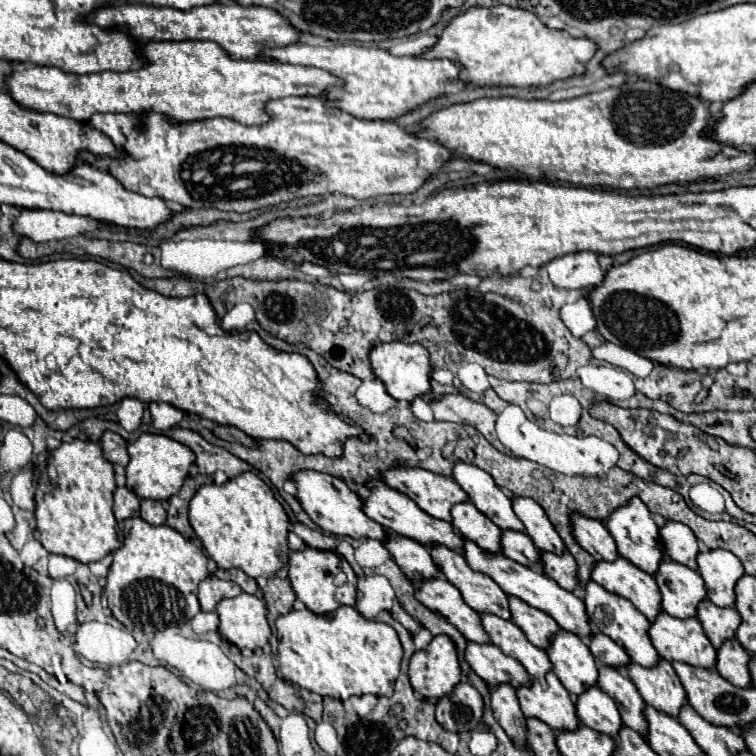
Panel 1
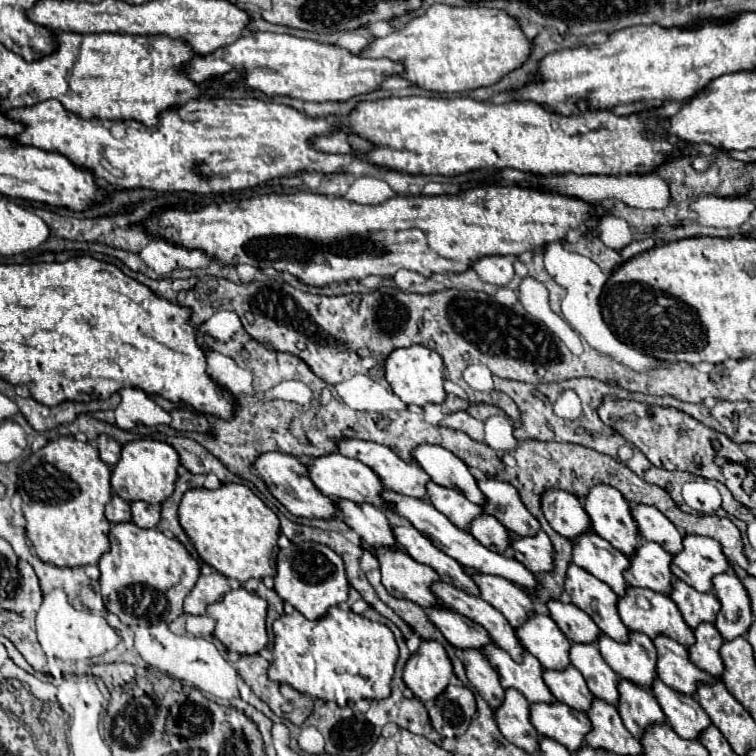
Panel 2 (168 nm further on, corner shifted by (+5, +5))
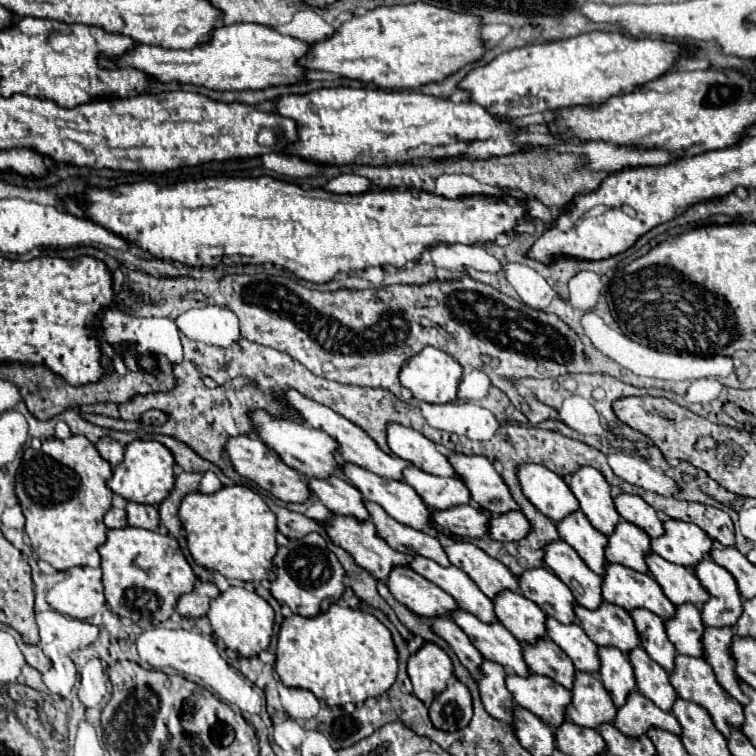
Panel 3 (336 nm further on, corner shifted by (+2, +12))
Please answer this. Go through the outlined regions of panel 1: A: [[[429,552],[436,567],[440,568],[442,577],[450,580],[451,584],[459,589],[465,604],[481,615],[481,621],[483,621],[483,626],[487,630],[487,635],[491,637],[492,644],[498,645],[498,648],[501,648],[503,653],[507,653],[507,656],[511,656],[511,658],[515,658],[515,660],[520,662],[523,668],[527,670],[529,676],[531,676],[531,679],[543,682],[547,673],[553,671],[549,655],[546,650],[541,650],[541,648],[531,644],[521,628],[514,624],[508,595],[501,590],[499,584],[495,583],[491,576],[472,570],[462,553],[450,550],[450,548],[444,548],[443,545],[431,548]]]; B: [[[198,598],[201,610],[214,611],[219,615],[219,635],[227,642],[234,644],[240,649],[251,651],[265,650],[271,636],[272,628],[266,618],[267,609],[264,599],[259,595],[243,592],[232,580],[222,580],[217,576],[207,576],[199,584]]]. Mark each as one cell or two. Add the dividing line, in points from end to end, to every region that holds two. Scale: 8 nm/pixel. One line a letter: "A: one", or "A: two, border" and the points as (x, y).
A: two, border (481, 615), (483, 613), (491, 613), (511, 621)
B: two, border (241, 590), (233, 597), (221, 599), (216, 604), (214, 610)

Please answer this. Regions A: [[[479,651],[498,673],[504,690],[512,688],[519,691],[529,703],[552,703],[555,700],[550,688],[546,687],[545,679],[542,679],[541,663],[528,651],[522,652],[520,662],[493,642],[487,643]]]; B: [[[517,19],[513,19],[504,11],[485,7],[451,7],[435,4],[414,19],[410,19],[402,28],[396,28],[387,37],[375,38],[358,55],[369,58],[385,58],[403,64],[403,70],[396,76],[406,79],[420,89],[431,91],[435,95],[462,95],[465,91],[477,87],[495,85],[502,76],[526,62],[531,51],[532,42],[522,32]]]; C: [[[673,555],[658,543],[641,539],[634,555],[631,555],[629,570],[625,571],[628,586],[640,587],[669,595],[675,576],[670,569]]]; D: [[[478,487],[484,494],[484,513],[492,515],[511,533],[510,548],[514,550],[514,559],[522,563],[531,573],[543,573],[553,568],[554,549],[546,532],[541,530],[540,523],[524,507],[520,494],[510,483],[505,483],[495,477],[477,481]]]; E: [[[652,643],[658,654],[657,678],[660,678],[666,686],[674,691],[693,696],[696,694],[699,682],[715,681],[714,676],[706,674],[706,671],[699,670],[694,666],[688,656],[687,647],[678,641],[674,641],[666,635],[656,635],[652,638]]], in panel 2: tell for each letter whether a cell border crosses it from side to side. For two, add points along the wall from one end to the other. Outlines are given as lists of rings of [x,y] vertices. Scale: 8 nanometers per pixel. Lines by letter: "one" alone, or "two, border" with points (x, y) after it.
A: one
B: one
C: one
D: two, border (540, 530), (538, 529), (530, 535), (512, 537)
E: one

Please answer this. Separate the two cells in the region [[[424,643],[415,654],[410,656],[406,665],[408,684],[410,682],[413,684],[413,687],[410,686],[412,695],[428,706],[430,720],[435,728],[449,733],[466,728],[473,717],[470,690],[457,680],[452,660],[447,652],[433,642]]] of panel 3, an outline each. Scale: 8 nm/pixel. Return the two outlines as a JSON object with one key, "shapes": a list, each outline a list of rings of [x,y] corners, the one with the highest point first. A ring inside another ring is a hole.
{"shapes":[[[[424,642],[407,662],[408,684],[412,695],[426,706],[445,690],[448,680],[454,675],[454,667],[447,652],[433,642]]],[[[453,675],[445,690],[428,706],[428,713],[431,723],[439,730],[453,733],[466,728],[473,717],[470,690]]]]}

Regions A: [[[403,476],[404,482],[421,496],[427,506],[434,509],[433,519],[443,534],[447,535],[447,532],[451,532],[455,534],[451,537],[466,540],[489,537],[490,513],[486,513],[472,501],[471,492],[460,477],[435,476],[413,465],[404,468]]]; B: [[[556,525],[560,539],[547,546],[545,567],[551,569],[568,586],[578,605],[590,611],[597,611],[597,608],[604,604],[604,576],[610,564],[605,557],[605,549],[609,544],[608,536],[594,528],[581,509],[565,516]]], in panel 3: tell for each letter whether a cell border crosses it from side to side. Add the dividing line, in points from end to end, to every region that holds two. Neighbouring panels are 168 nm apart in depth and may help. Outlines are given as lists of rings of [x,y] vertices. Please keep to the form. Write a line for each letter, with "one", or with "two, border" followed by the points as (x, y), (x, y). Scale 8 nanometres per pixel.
A: two, border (473, 502), (455, 505), (447, 509), (434, 510)
B: two, border (559, 539), (562, 539), (589, 568), (603, 577)

